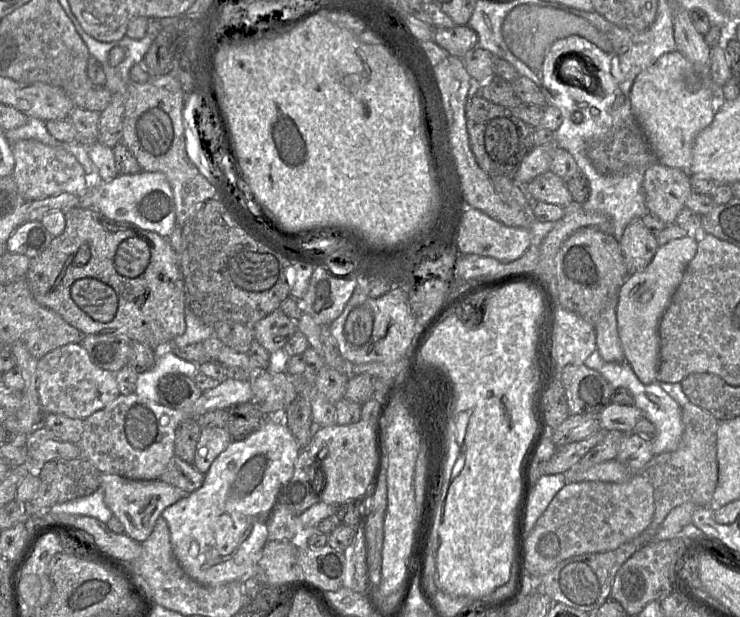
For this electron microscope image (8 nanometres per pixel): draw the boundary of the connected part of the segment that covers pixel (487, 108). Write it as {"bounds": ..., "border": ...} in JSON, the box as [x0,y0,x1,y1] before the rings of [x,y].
{"bounds":[465,87,535,178],"border":[[[477,87],[466,101],[465,115],[470,147],[480,168],[489,176],[512,178],[523,158],[535,147],[535,128],[516,117],[512,109],[483,98]]]}

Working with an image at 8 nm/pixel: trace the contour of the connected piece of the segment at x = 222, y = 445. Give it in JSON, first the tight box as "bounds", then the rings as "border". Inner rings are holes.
{"bounds":[194,427,232,474],"border":[[[224,427],[203,428],[196,445],[194,467],[205,474],[216,457],[232,442]]]}

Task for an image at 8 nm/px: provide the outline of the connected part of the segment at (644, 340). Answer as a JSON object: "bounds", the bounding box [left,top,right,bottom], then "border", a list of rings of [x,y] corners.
{"bounds":[617,233,698,385],"border":[[[689,233],[659,246],[649,265],[643,271],[628,275],[618,292],[617,331],[625,361],[645,385],[656,382],[660,363],[659,324],[688,264],[697,253],[697,242],[698,236]]]}

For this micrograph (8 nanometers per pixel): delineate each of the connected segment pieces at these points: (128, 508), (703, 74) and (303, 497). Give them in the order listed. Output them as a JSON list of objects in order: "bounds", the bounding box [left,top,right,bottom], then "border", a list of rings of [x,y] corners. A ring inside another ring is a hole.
[{"bounds":[100,473,189,543],"border":[[[102,473],[100,482],[105,504],[124,526],[124,533],[139,543],[149,537],[165,508],[189,494],[161,479],[133,480],[117,474]]]},{"bounds":[632,50,724,172],"border":[[[678,50],[663,54],[634,80],[632,114],[643,129],[657,162],[689,172],[696,136],[713,120],[724,100],[710,76],[710,66],[690,62]]]},{"bounds":[277,450,324,515],"border":[[[300,450],[293,475],[280,491],[277,507],[285,507],[294,515],[301,515],[321,501],[323,487],[324,476],[317,468],[317,457],[307,450]]]}]

